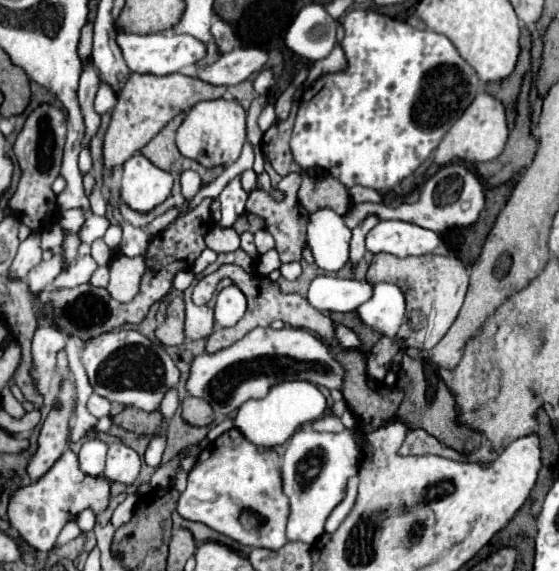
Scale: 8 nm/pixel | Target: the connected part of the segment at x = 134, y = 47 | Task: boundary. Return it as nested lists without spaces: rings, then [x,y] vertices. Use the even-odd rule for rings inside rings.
[[[160,32],[160,34],[144,34],[144,36],[136,36],[136,34],[118,34],[118,46],[124,54],[124,60],[128,64],[128,68],[132,72],[150,72],[150,74],[172,74],[178,72],[184,66],[192,66],[198,60],[202,60],[206,56],[206,44],[194,36],[188,34],[176,34],[176,32]]]

